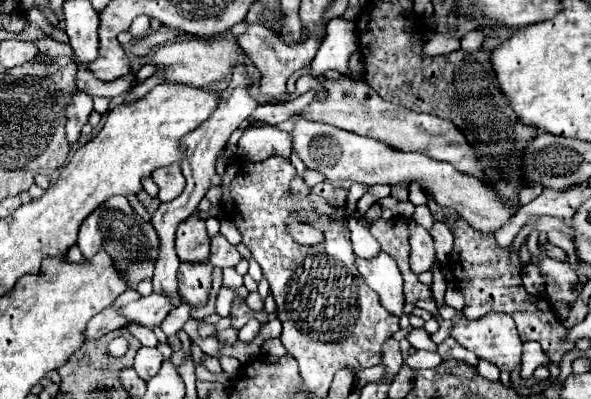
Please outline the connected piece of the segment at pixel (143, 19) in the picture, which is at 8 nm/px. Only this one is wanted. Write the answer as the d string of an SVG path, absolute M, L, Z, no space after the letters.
M139 16L139 18L135 18L133 24L131 24L131 34L133 34L135 38L147 36L147 34L149 34L149 24L151 24L151 18L149 18L149 16Z

